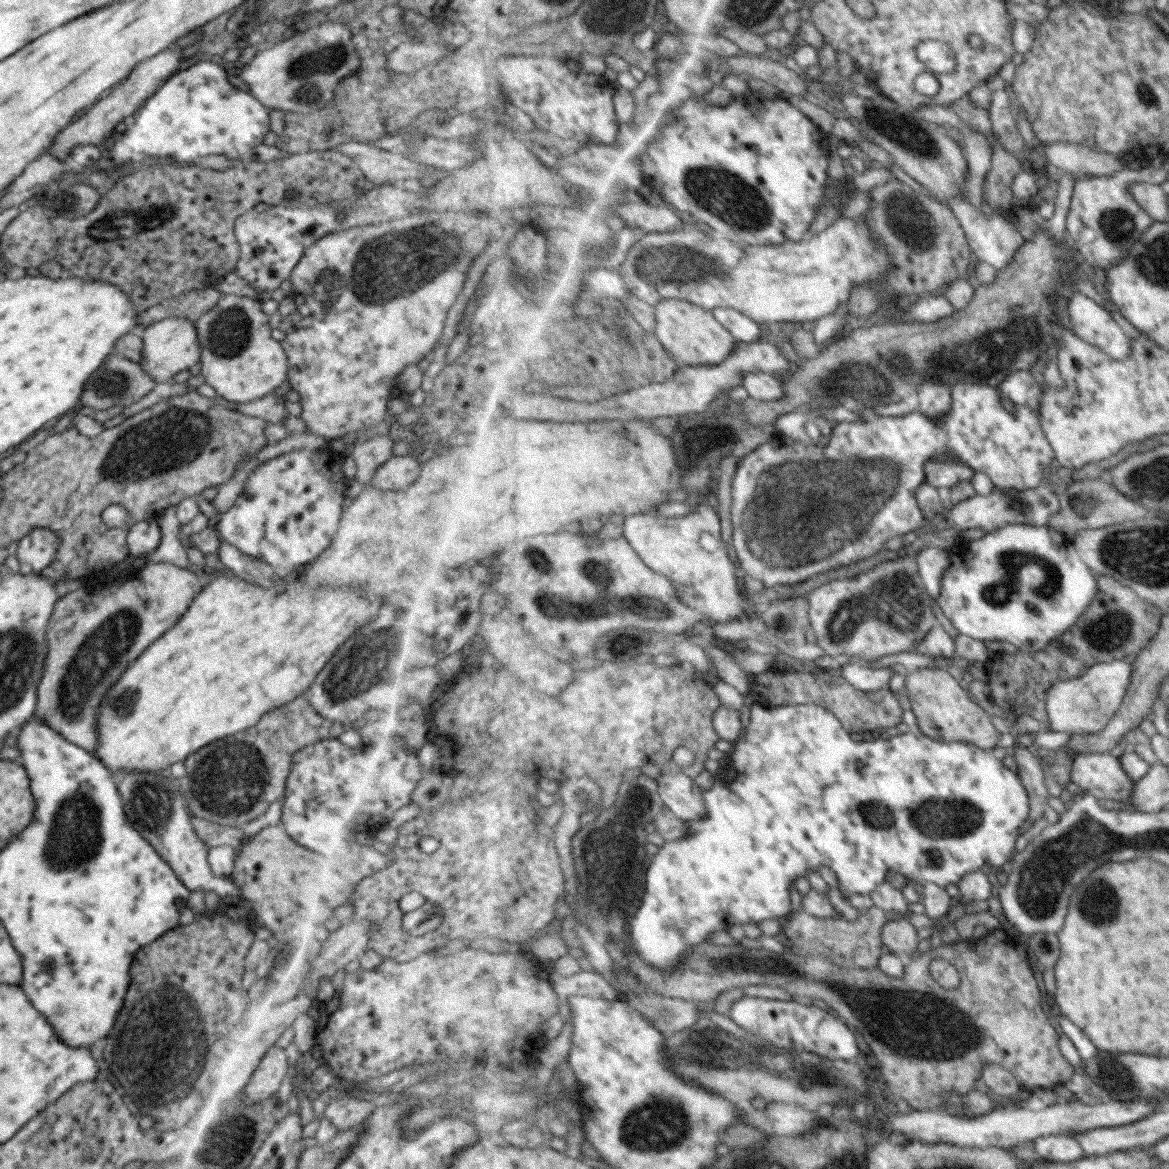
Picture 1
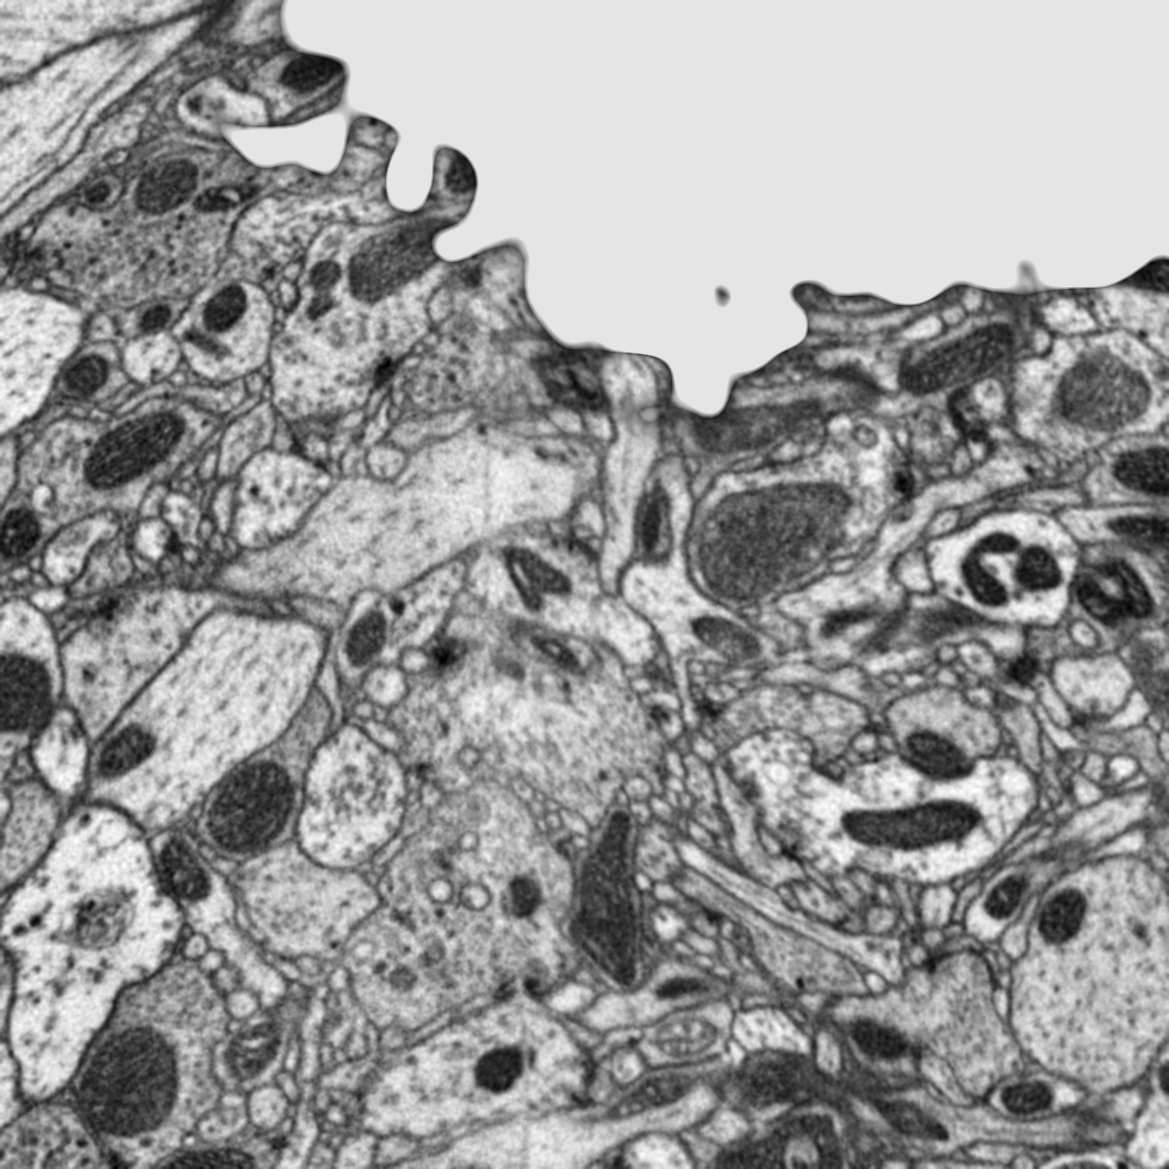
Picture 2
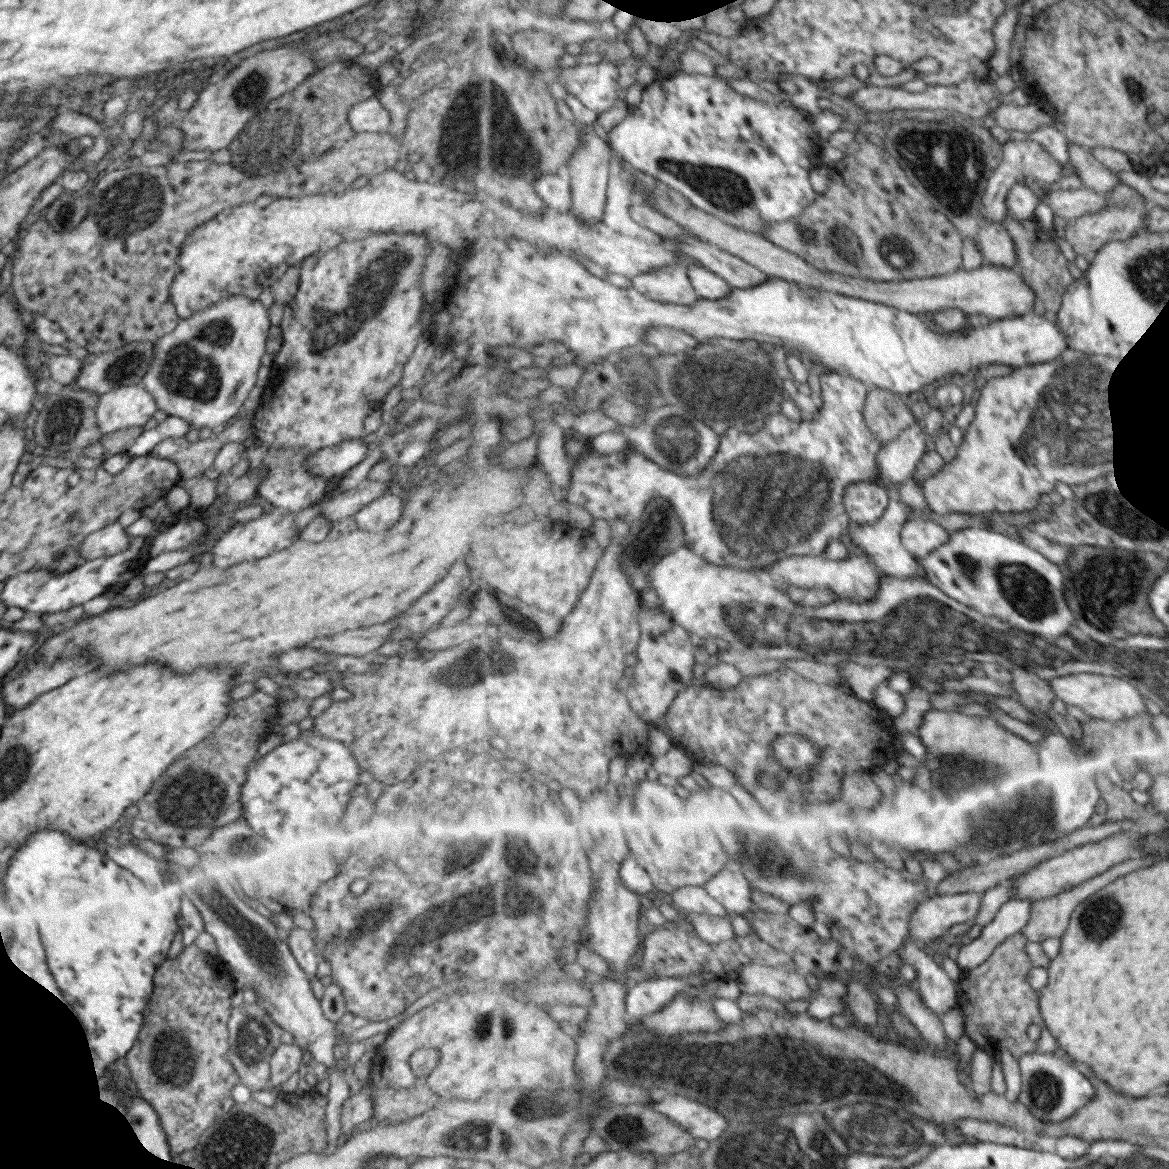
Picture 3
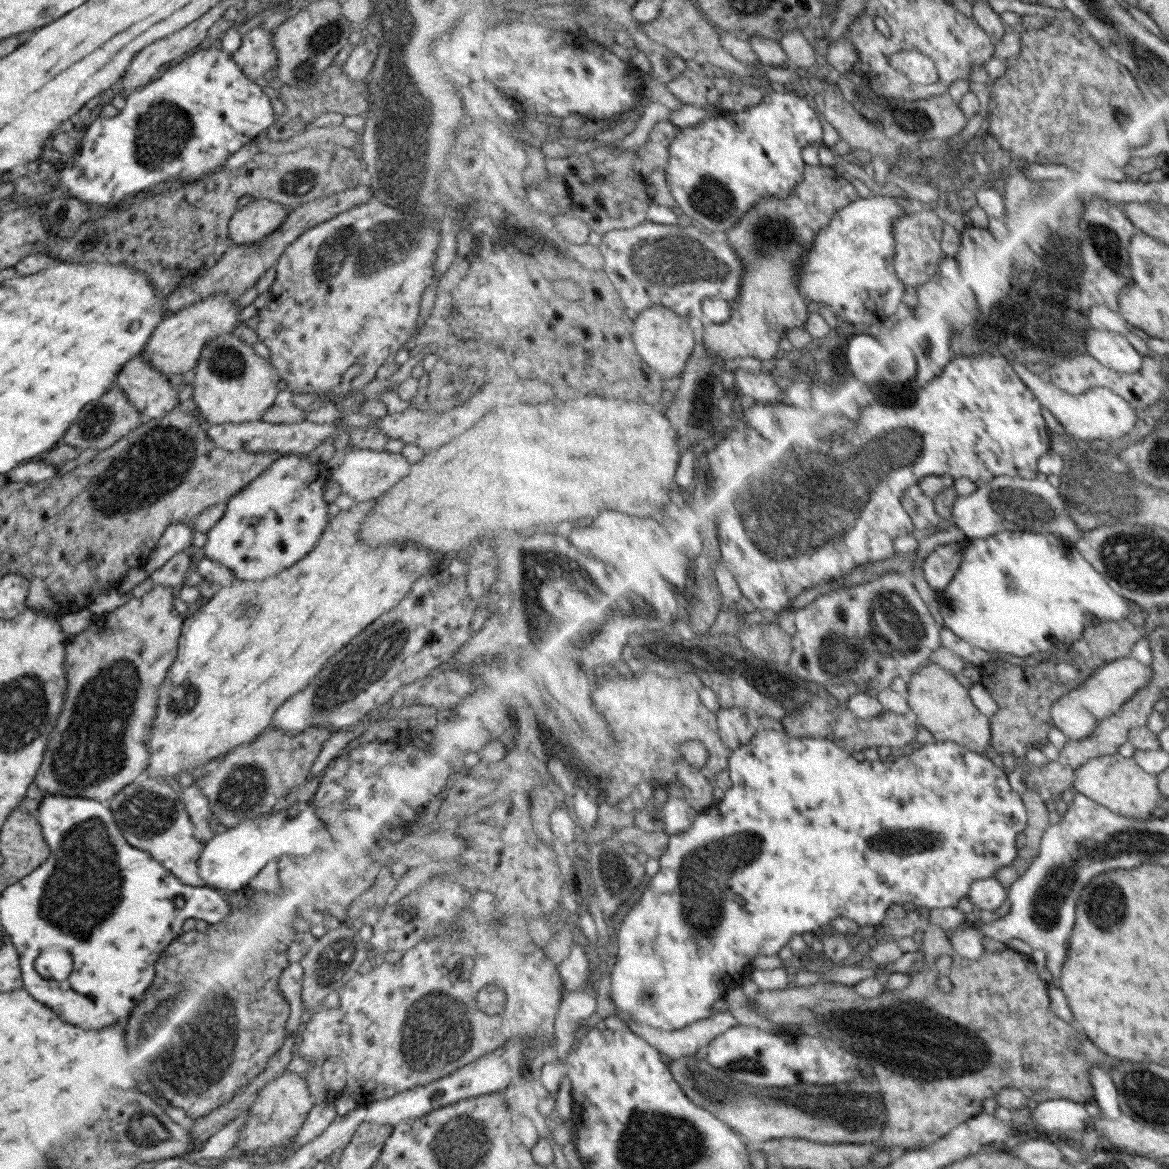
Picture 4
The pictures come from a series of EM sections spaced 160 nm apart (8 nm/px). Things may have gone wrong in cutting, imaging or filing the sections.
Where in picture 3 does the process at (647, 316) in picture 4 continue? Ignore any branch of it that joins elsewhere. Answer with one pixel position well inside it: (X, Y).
(675, 285)

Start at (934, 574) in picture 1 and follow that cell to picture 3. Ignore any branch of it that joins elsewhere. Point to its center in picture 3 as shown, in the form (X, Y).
(884, 544)

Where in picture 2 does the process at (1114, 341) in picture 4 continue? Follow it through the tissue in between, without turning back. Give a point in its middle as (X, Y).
(1065, 316)

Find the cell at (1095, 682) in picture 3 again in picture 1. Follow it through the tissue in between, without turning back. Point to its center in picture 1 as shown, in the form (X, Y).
(1084, 705)

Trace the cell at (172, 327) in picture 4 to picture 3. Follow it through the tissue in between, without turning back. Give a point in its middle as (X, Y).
(131, 407)

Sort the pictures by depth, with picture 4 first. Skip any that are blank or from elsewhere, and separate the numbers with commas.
4, 1, 2, 3

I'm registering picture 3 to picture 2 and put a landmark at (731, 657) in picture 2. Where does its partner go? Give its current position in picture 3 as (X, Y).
(747, 637)

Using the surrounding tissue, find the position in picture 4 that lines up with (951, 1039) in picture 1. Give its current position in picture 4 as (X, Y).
(948, 1057)

